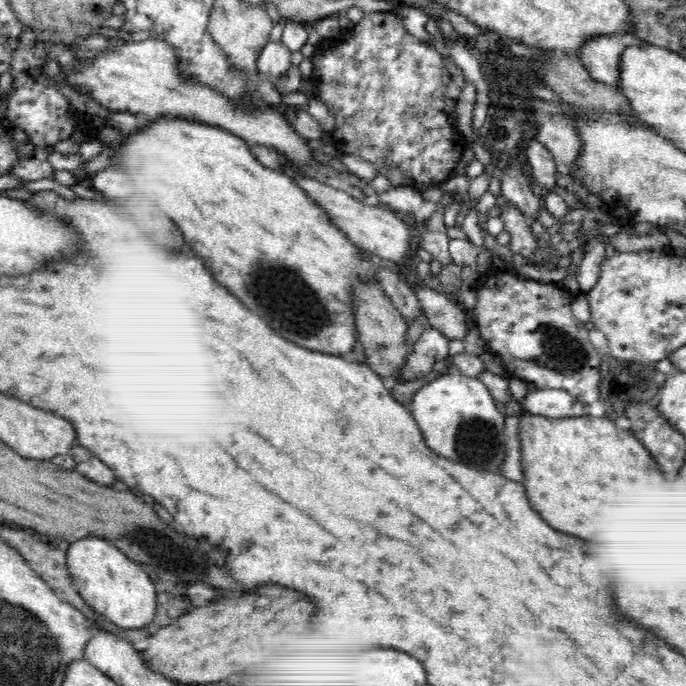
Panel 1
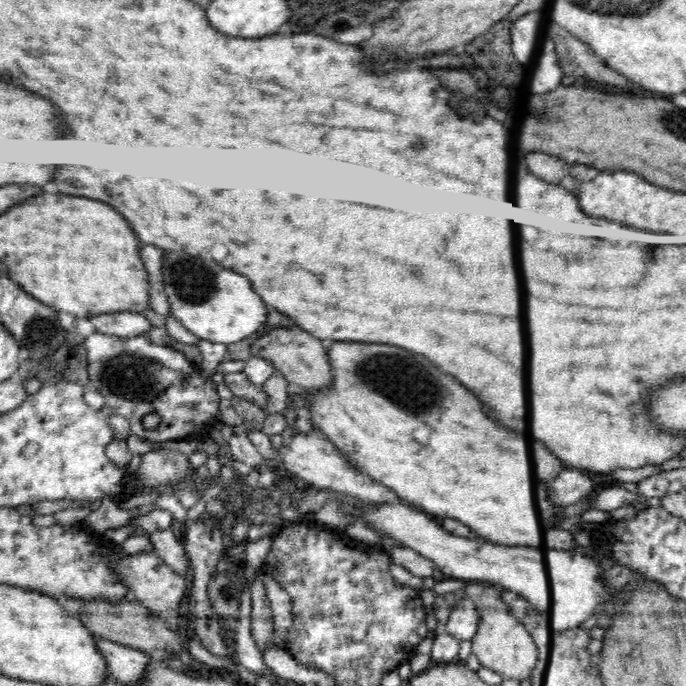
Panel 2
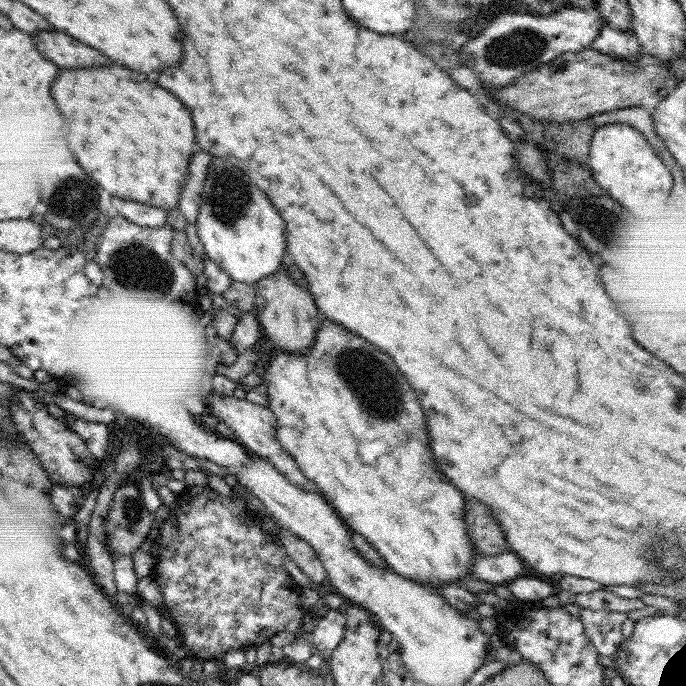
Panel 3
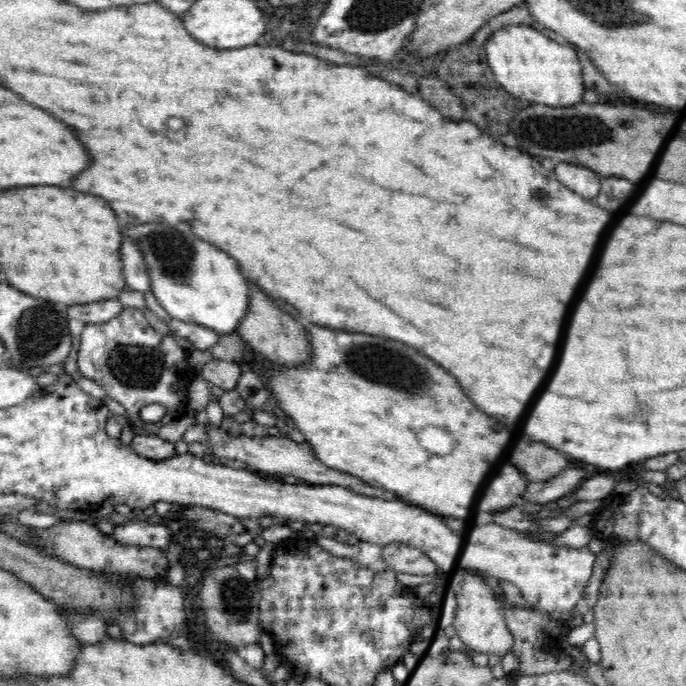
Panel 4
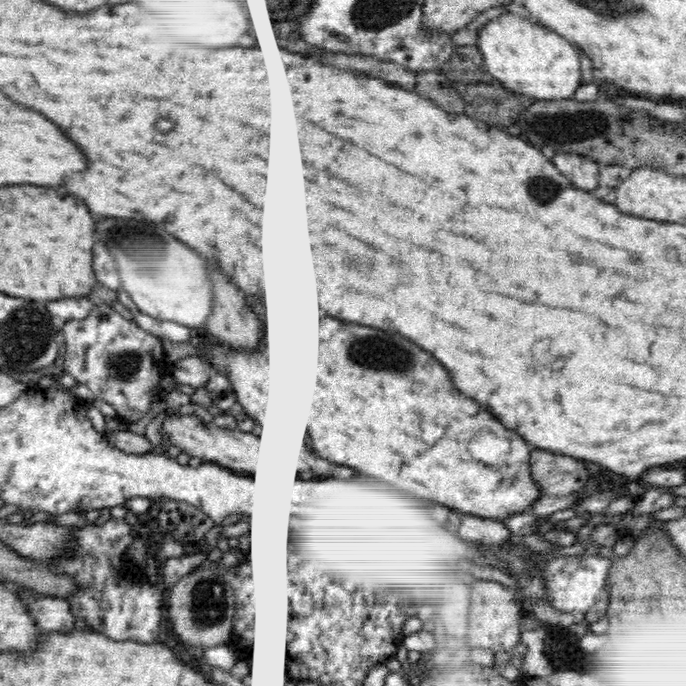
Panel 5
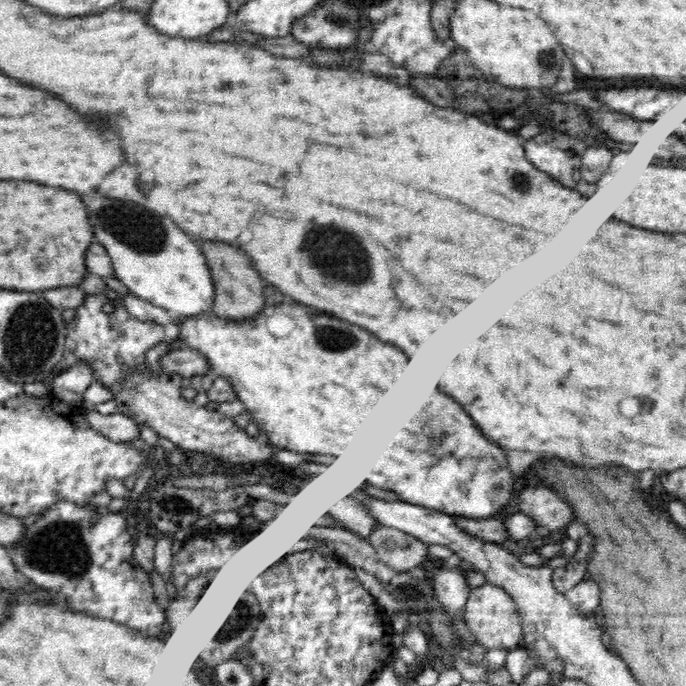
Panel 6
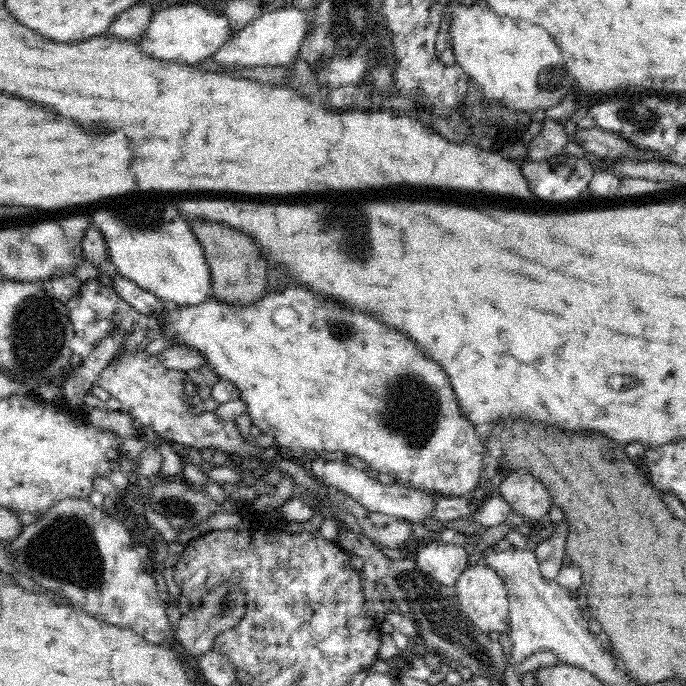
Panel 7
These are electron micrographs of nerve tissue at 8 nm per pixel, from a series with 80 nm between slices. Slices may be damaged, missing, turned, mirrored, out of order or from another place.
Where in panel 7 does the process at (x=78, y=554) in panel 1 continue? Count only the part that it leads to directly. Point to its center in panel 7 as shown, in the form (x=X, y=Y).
(x=519, y=63)

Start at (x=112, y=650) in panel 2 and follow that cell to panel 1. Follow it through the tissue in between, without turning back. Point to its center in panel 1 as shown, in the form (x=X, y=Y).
(x=602, y=57)

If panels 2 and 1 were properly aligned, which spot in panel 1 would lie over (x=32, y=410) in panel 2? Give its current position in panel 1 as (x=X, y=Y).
(x=661, y=341)

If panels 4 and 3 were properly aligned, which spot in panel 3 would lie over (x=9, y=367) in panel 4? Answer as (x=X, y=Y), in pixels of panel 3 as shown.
(x=29, y=222)

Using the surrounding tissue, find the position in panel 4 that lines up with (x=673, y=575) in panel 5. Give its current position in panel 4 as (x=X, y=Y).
(x=656, y=572)

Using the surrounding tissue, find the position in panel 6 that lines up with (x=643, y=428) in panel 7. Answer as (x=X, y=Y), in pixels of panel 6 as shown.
(x=656, y=452)

